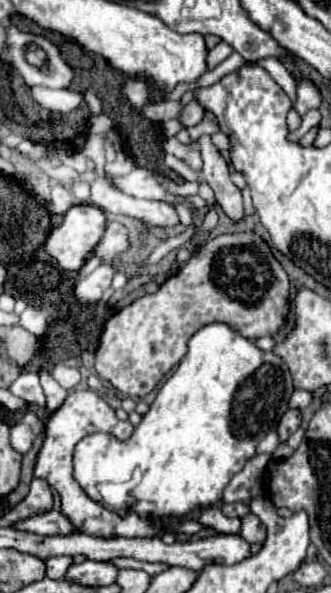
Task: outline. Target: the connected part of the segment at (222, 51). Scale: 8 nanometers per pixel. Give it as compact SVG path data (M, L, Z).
M219 42L213 50L209 50L207 54L207 70L213 70L219 62L223 62L229 54L233 52L233 48L227 42Z

